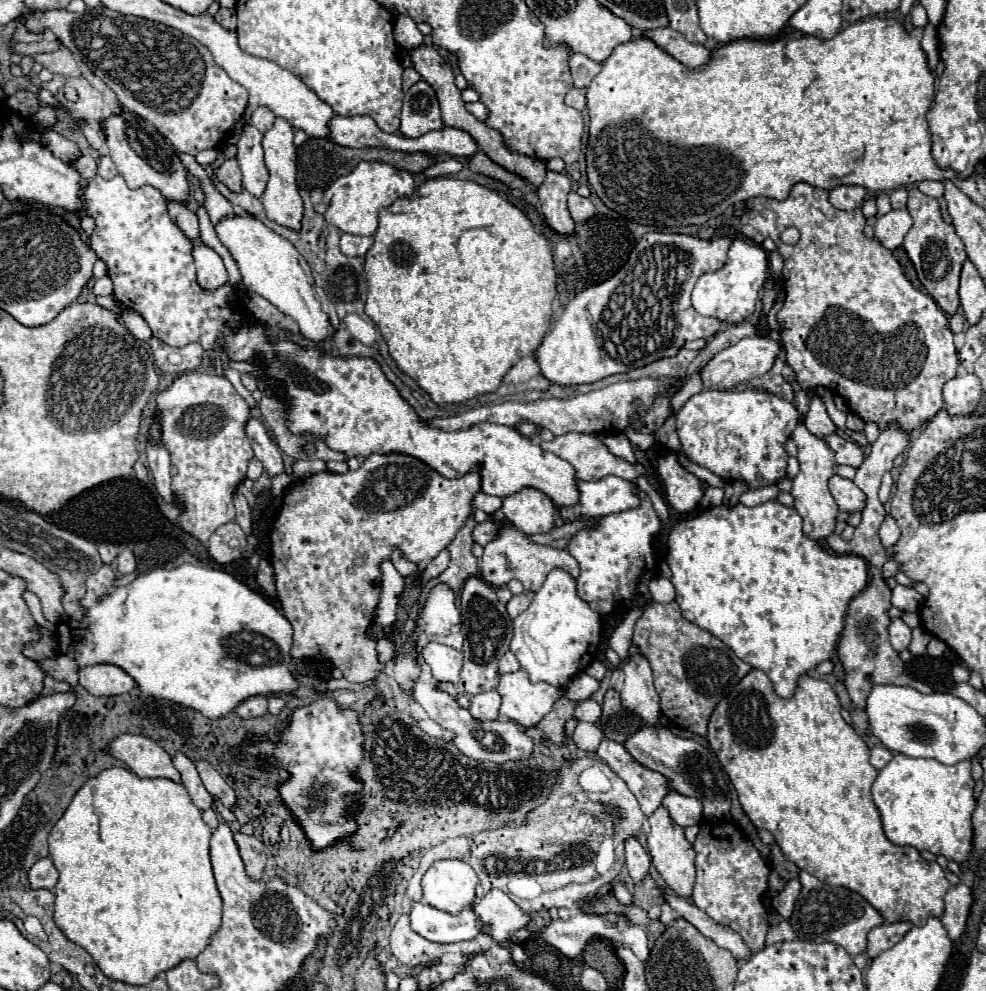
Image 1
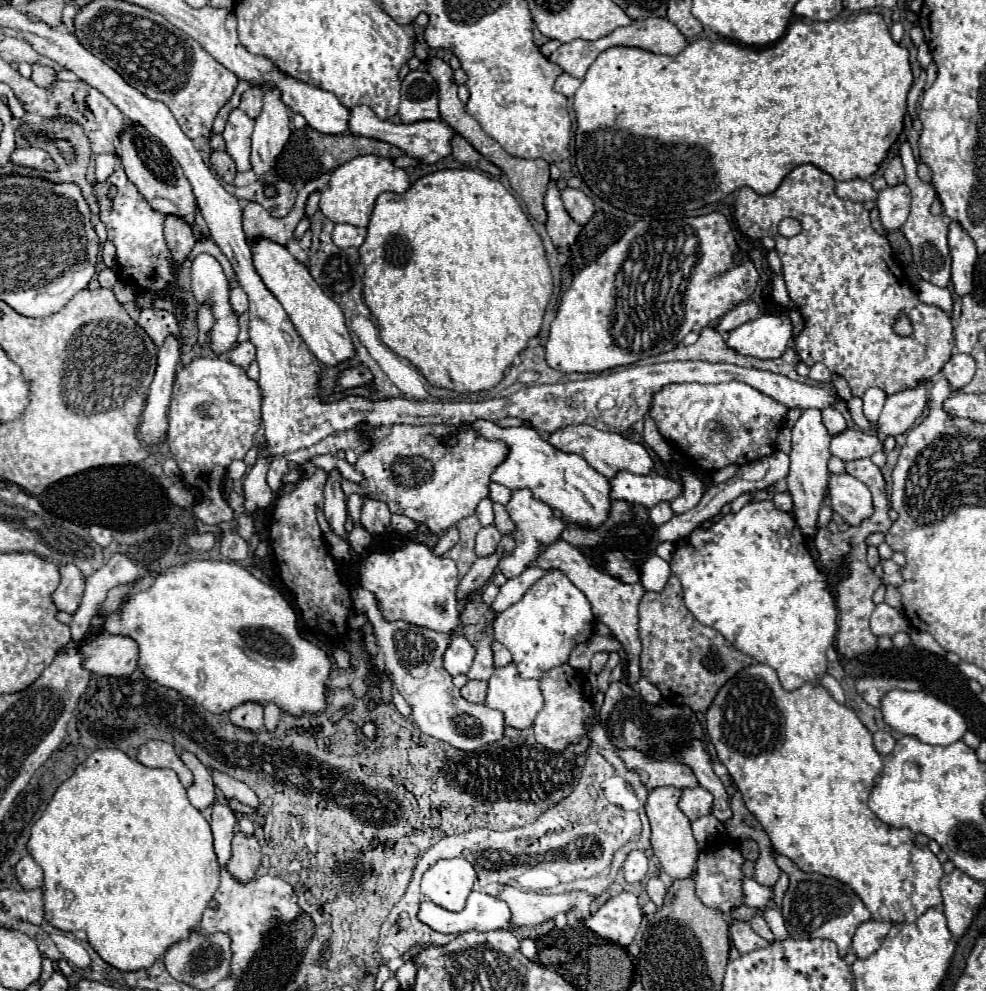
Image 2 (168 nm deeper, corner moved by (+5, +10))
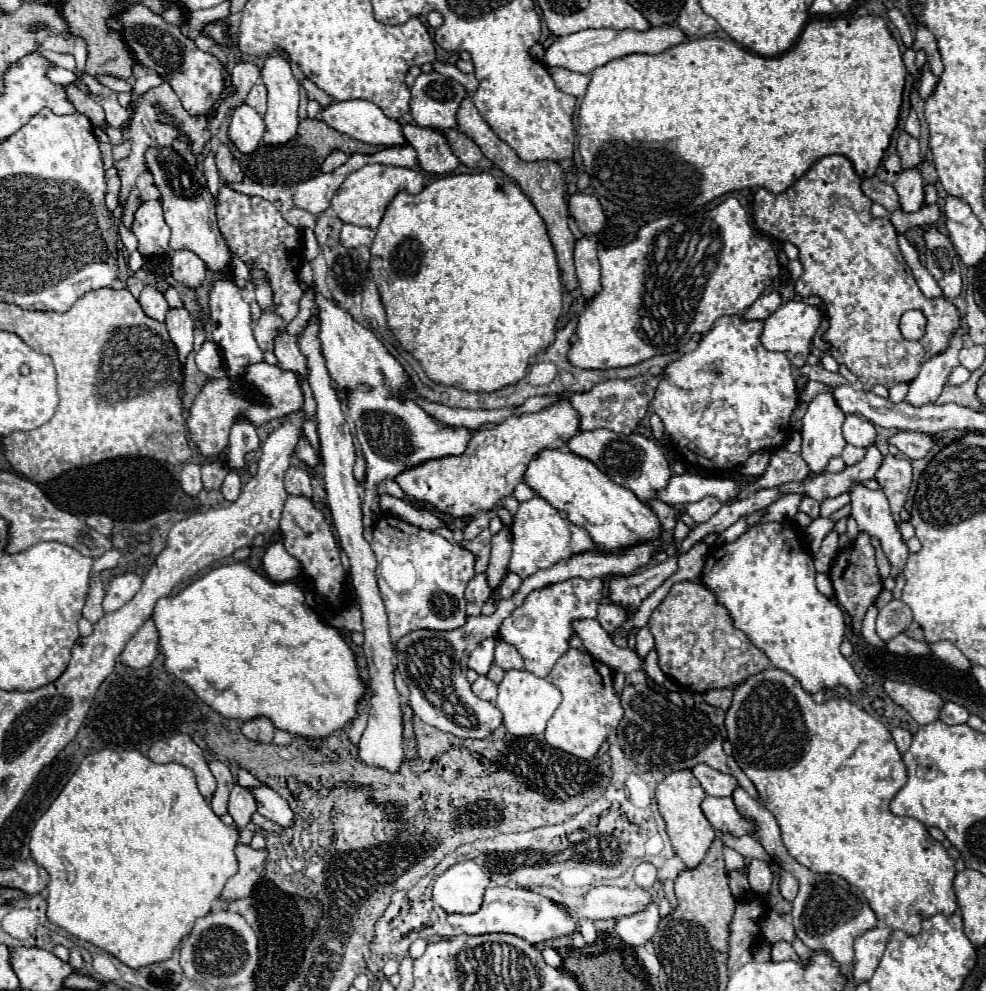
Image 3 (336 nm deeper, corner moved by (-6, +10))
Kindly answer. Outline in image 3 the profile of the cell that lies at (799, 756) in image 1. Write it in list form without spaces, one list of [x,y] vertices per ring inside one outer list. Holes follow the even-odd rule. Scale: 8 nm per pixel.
[[[769,666],[767,670],[747,678],[745,682],[741,682],[735,688],[733,702],[731,702],[731,706],[727,710],[727,716],[725,716],[725,728],[727,728],[727,734],[729,734],[729,742],[733,744],[733,758],[737,760],[739,768],[747,774],[747,778],[755,784],[763,806],[775,816],[775,820],[781,828],[783,844],[799,864],[803,864],[809,870],[819,872],[819,874],[837,874],[837,876],[845,878],[851,886],[857,886],[865,894],[869,906],[875,910],[875,914],[881,922],[885,922],[893,930],[903,930],[911,936],[919,934],[921,922],[925,918],[931,918],[935,914],[953,914],[957,910],[957,898],[955,898],[955,892],[953,892],[955,860],[949,858],[949,854],[941,846],[941,842],[937,842],[929,836],[927,828],[919,820],[901,818],[901,816],[891,814],[891,810],[889,810],[891,798],[907,782],[907,772],[905,772],[905,764],[901,760],[901,754],[897,752],[897,746],[891,738],[891,732],[879,720],[875,720],[871,714],[867,714],[863,708],[859,708],[849,698],[831,698],[823,704],[817,704],[817,702],[813,702],[811,694],[807,694],[791,674],[787,674],[787,672],[783,672],[775,666]]]

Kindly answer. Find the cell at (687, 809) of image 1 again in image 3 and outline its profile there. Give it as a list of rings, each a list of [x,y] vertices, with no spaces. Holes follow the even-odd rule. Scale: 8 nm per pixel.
[[[705,796],[705,800],[701,802],[701,810],[717,832],[731,832],[735,836],[743,836],[743,834],[751,834],[751,830],[753,830],[751,822],[747,822],[743,816],[739,816],[739,812],[729,796],[725,796],[725,798]]]

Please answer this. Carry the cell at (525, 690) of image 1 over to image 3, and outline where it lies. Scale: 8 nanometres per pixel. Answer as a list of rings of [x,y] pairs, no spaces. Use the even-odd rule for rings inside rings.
[[[509,670],[505,672],[503,680],[499,682],[499,696],[495,706],[503,712],[503,724],[505,728],[515,736],[535,736],[545,730],[547,720],[553,716],[557,706],[561,704],[559,690],[547,682],[545,678],[539,678],[527,670]]]

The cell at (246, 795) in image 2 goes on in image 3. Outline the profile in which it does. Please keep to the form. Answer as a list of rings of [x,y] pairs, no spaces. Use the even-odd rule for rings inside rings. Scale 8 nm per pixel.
[[[269,786],[251,788],[253,798],[257,800],[257,812],[265,818],[271,818],[279,826],[289,826],[293,822],[293,812],[287,806],[287,800],[283,800],[279,794],[275,794]]]

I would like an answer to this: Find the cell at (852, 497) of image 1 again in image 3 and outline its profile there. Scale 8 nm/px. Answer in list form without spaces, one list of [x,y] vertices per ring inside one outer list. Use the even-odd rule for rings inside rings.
[[[855,484],[849,490],[851,518],[857,520],[859,530],[881,540],[881,548],[893,568],[903,570],[909,550],[901,540],[899,528],[889,512],[887,496],[881,490],[871,490],[863,484]]]

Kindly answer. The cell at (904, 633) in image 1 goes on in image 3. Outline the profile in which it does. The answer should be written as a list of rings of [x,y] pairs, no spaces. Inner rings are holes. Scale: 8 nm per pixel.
[[[891,600],[885,608],[879,610],[877,634],[883,640],[891,640],[897,634],[905,632],[911,622],[913,622],[911,608],[907,604],[903,604],[901,600]]]

